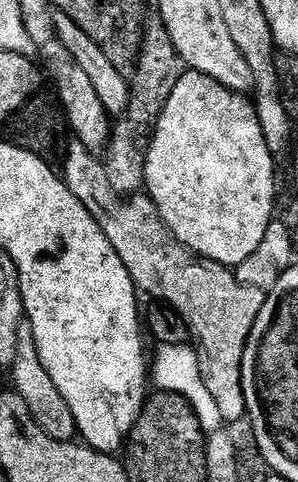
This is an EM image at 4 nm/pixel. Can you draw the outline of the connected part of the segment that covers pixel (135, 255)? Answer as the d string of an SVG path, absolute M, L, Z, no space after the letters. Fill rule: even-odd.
M77 140L69 143L65 158L64 181L67 188L72 192L72 196L76 196L76 200L80 200L80 204L84 204L84 208L88 208L96 224L100 224L108 244L112 244L112 248L116 248L116 256L124 260L124 268L128 268L128 276L132 276L135 287L143 295L151 294L154 300L161 300L182 317L189 341L198 351L200 376L204 380L204 388L208 388L208 396L216 400L216 408L220 408L223 423L243 421L246 418L246 401L242 391L242 357L246 341L252 332L252 324L256 324L256 316L260 316L260 308L266 302L267 291L240 284L233 269L220 266L217 262L205 261L191 254L185 246L181 246L163 224L156 204L145 193L135 193L129 200L123 201L126 202L123 206L114 206L116 194L110 185L110 177L106 175L105 165L99 161L97 163L93 159L95 157Z

